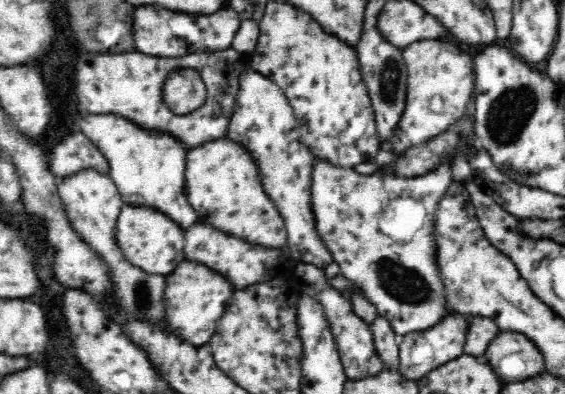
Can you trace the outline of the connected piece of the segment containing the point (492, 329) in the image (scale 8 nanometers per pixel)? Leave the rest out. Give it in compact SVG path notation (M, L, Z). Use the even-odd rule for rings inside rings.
M483 316L470 318L469 334L464 346L464 354L472 355L477 360L482 360L489 342L501 331L494 320Z

